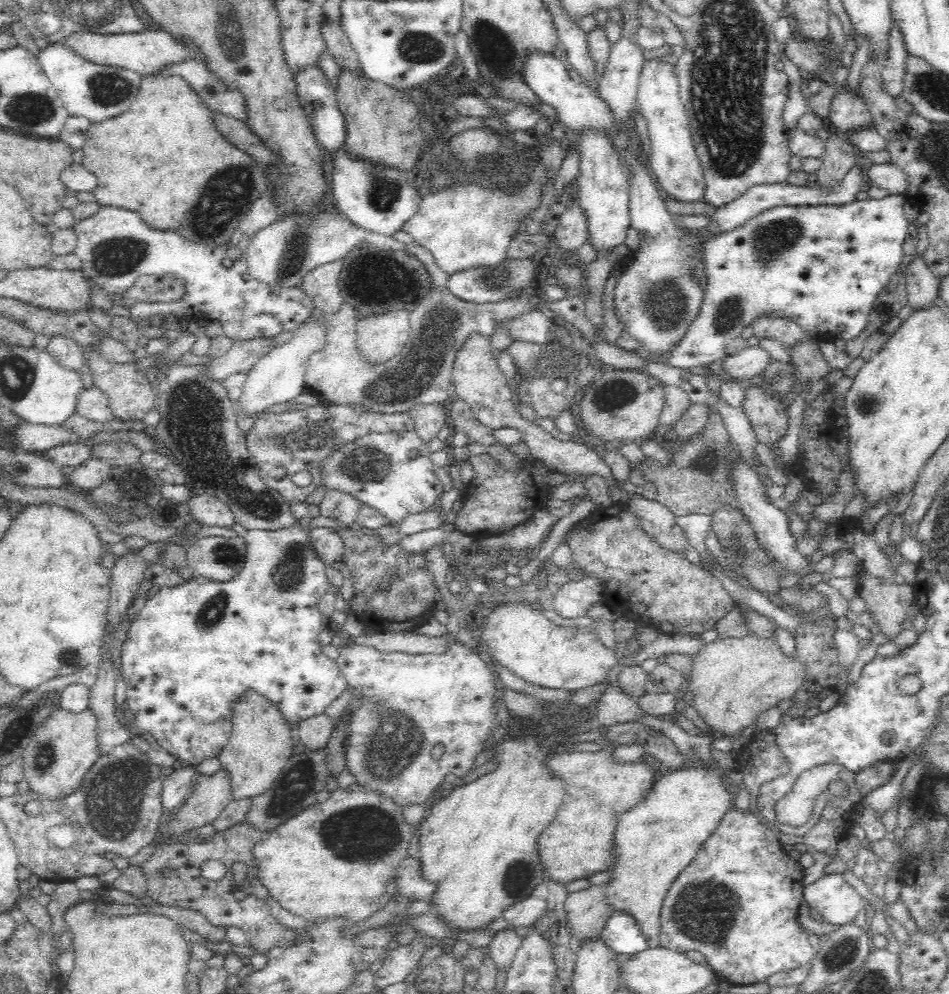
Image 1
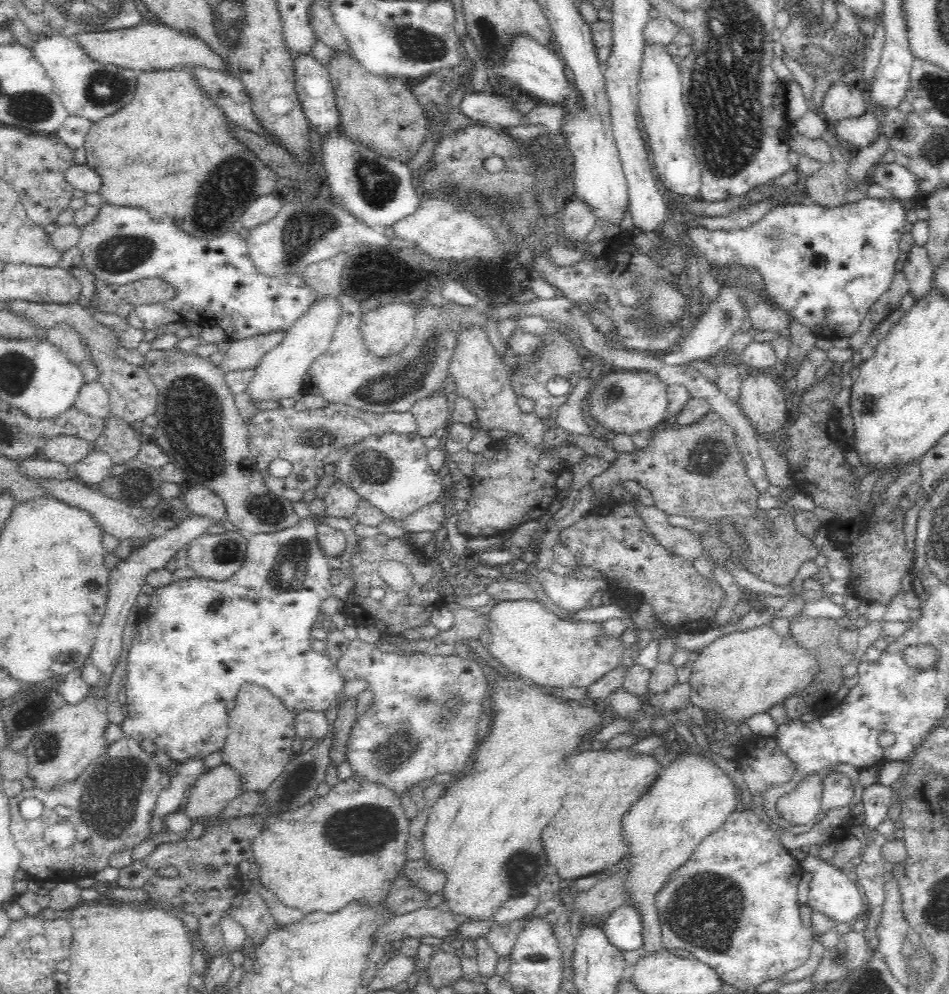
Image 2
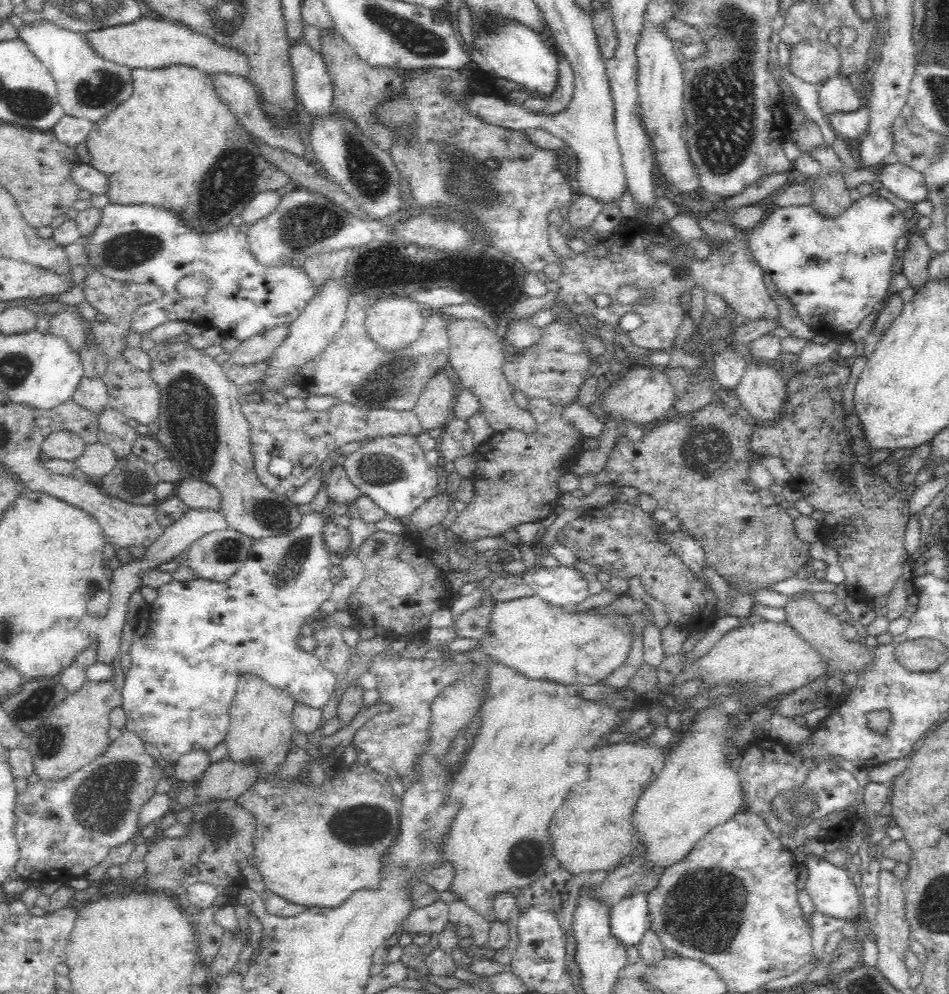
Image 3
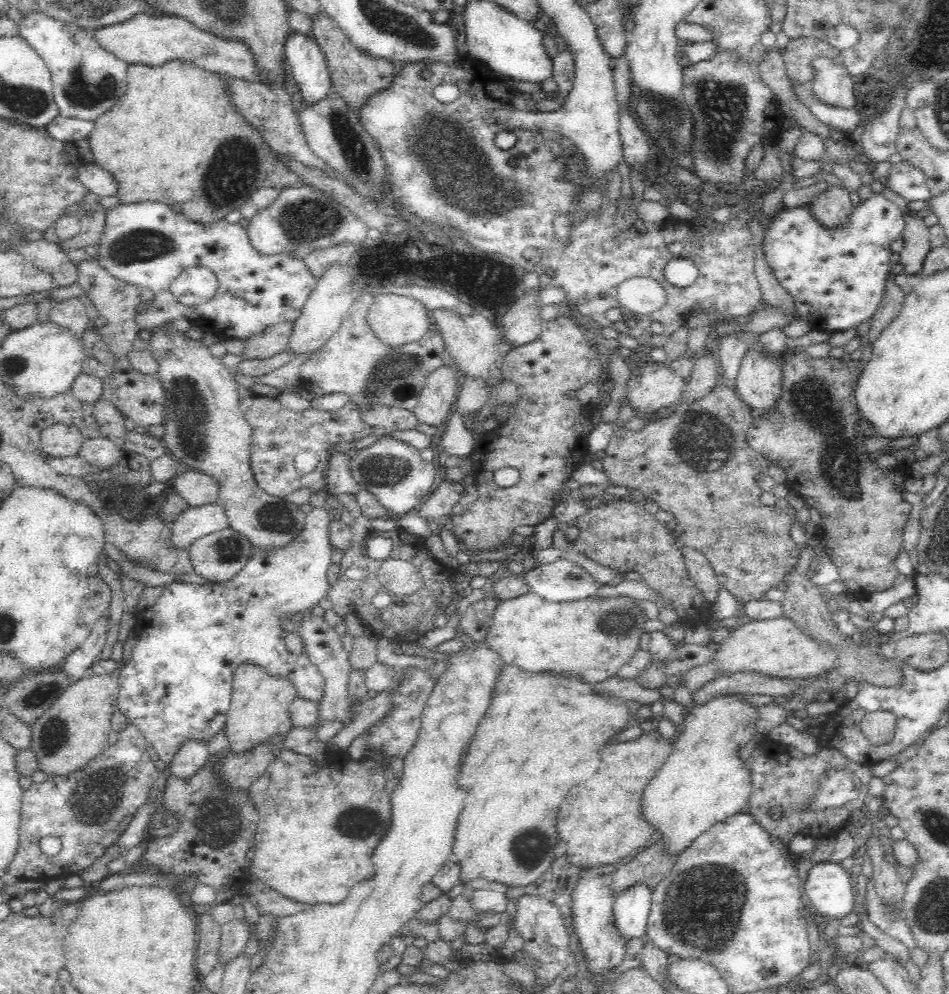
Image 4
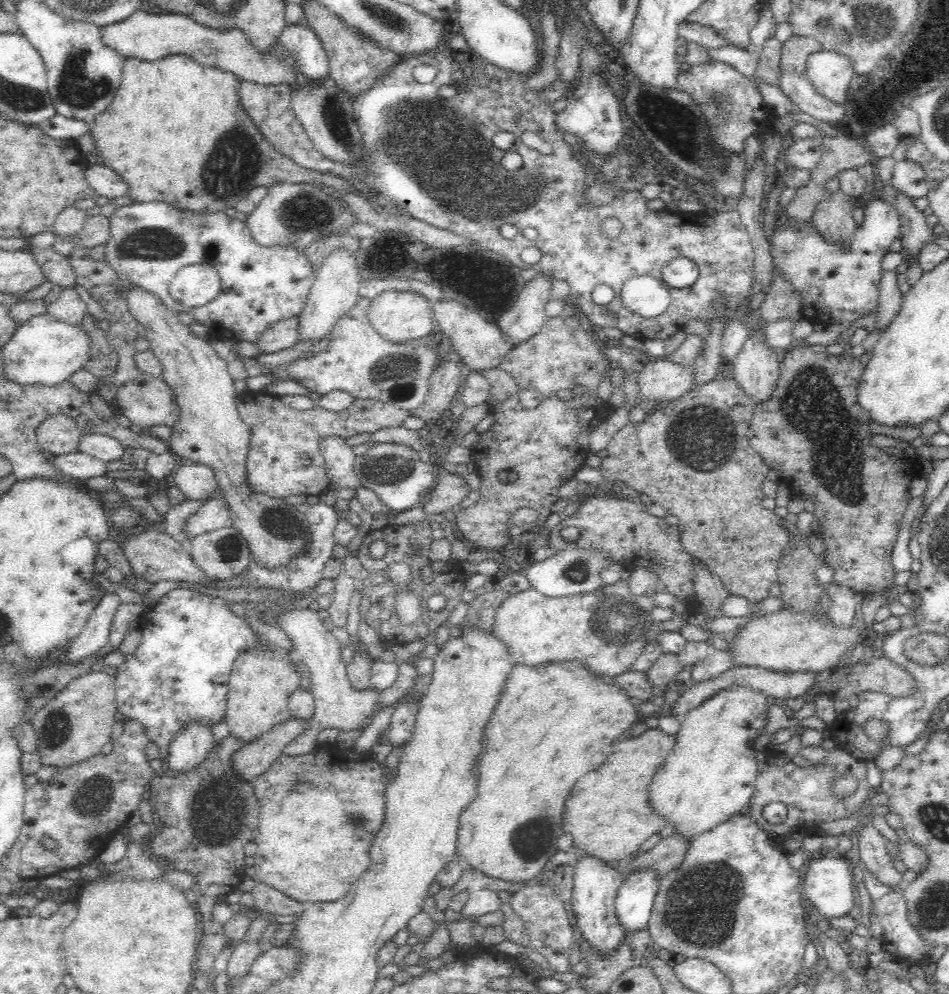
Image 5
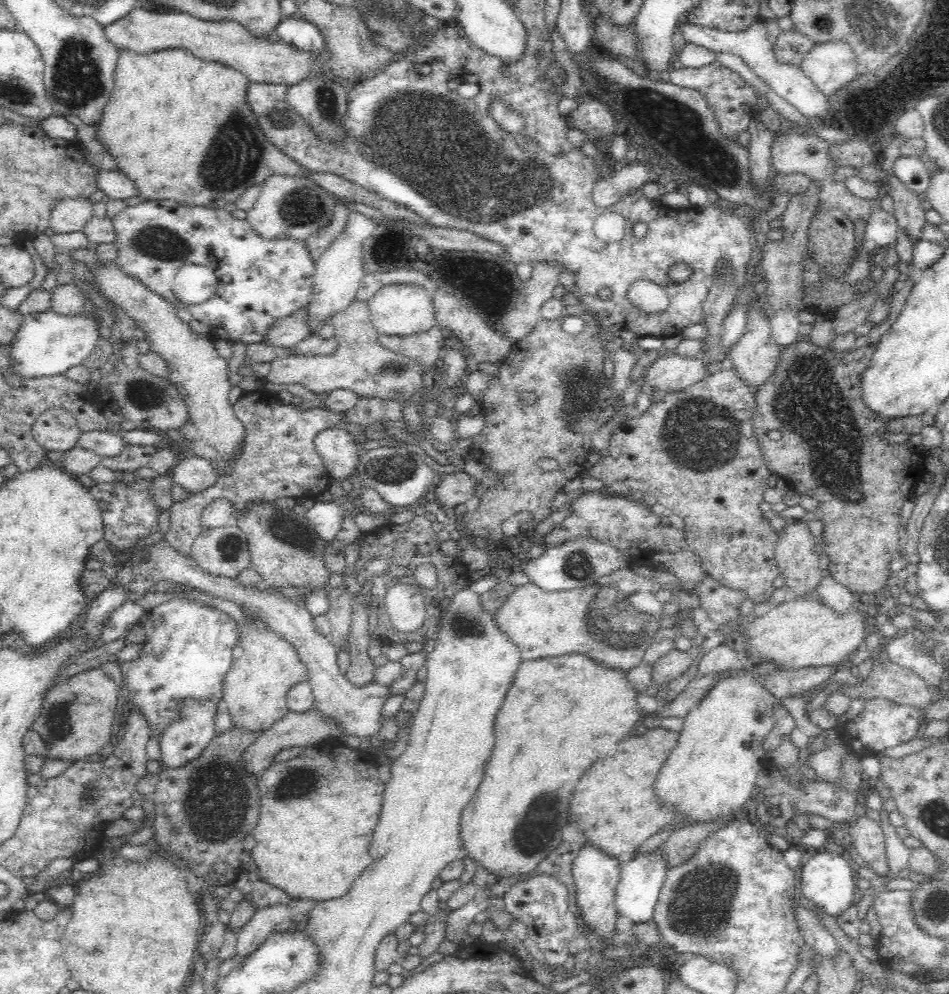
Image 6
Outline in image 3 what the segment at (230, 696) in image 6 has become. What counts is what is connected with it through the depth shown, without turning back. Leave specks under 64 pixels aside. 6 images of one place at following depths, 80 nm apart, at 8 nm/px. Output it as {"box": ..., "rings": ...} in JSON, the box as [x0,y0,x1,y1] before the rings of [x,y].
{"box":[225,675,294,782],"rings":[[[251,675],[242,676],[230,706],[230,723],[225,741],[227,756],[236,764],[251,764],[256,770],[256,782],[274,779],[283,770],[294,734],[292,722],[294,701],[264,681]]]}

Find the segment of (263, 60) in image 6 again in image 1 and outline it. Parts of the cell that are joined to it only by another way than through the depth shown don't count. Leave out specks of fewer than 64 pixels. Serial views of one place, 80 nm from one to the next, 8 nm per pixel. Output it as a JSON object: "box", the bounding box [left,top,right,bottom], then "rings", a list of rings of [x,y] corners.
{"box":[57,27,197,77],"rings":[[[149,27],[140,34],[129,35],[98,34],[94,32],[72,33],[66,36],[65,39],[59,40],[57,44],[61,44],[66,50],[92,64],[101,64],[112,68],[128,68],[143,77],[152,75],[159,68],[182,59],[194,58],[197,60],[194,52],[187,50],[183,44],[171,38],[167,32]]]}

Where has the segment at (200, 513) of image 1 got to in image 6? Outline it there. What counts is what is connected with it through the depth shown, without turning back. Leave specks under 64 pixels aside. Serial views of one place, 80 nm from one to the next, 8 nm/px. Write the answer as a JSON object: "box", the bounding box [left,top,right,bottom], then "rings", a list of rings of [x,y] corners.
{"box":[171,455,219,495],"rings":[[[191,455],[180,456],[171,474],[173,484],[181,486],[190,495],[208,490],[219,478],[210,462]]]}

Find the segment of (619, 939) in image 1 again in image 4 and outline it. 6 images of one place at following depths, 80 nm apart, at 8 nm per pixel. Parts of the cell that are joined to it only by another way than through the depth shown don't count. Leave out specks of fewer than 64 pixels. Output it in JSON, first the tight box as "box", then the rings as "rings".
{"box":[613,884,651,940],"rings":[[[634,884],[624,890],[613,904],[615,930],[627,940],[646,937],[650,907],[651,889],[645,884]]]}

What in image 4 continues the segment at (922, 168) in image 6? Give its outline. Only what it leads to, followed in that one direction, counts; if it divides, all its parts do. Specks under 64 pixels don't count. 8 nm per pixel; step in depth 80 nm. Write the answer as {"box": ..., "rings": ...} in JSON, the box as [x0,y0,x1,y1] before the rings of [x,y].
{"box":[883,161,932,203],"rings":[[[903,161],[892,164],[888,170],[888,178],[883,181],[887,188],[902,196],[907,203],[924,202],[932,198],[922,171]]]}

